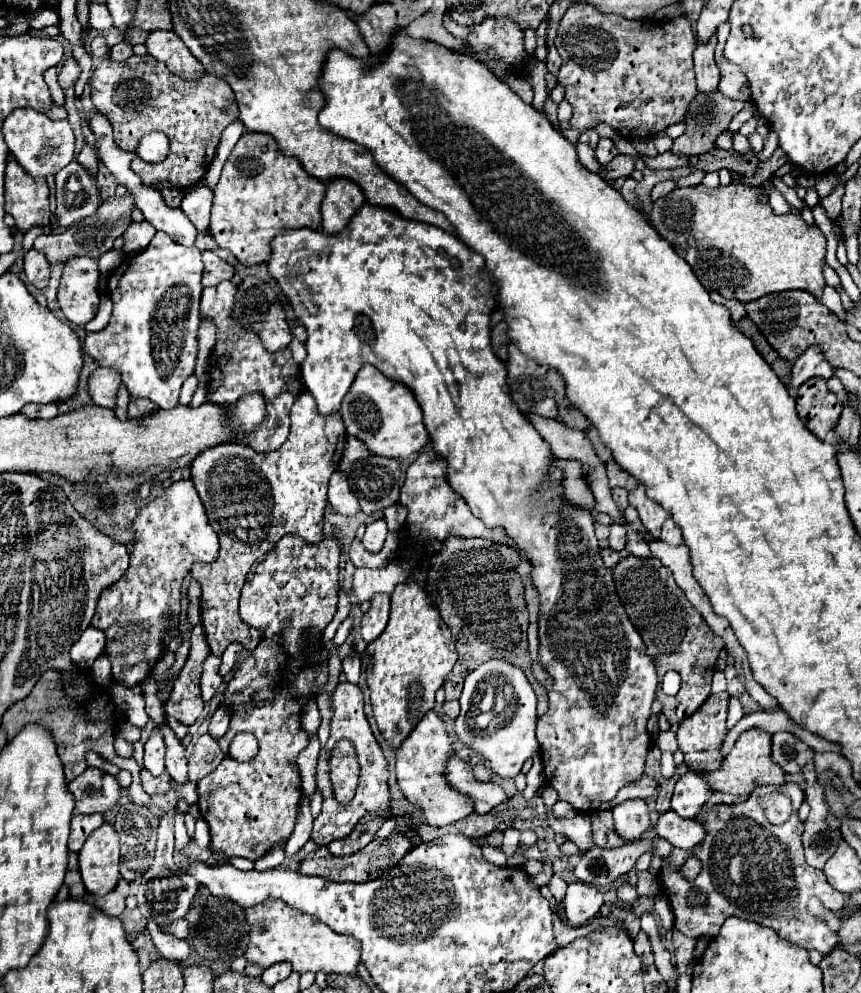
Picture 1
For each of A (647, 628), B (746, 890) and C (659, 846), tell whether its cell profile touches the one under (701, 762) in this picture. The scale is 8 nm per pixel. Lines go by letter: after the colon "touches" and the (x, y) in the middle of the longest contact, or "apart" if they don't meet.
A: touches (697, 709)
B: apart
C: apart

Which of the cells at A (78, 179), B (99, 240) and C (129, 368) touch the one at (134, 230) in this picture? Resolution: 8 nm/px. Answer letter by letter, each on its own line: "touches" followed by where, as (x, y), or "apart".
A: apart
B: touches (126, 227)
C: touches (146, 246)

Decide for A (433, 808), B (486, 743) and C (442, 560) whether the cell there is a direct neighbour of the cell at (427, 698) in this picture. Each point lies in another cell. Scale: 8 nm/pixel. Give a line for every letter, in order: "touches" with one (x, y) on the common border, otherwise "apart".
A: touches (411, 728)
B: apart
C: touches (448, 627)

